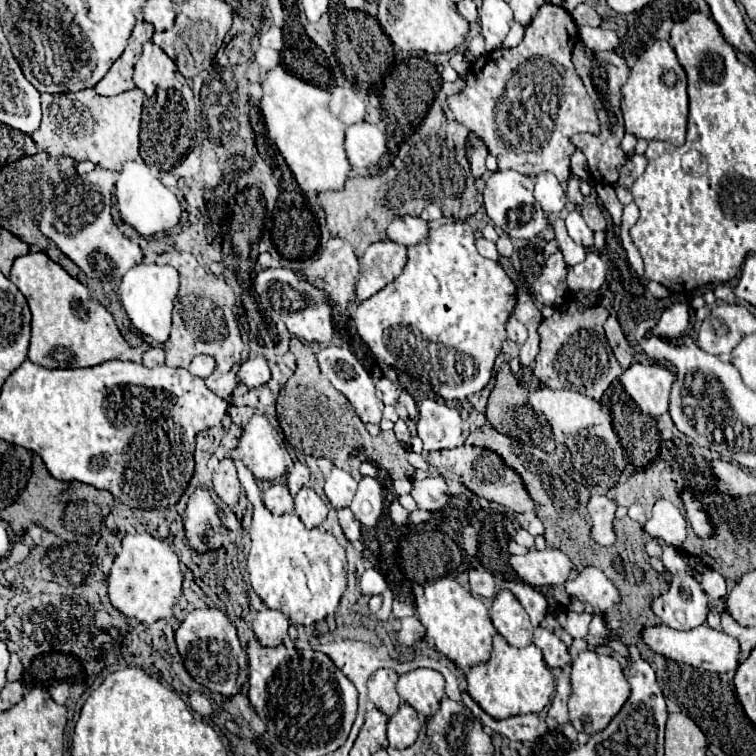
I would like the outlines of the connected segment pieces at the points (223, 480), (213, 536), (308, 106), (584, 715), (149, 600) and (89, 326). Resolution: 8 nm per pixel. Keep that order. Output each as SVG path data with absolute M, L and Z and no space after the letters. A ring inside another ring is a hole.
M222 459L214 471L214 491L226 505L236 505L240 495L240 481L232 459Z
M196 487L184 511L184 533L196 553L210 553L222 547L222 519L210 491Z
M276 65L272 71L268 71L262 89L264 95L260 99L260 109L268 135L292 169L304 196L308 199L320 191L342 189L350 171L344 153L346 125L330 113L330 93L292 75L284 65Z
M586 649L574 659L570 683L572 683L572 695L568 699L570 721L576 727L576 731L584 731L588 735L594 735L600 729L604 729L618 715L622 705L630 697L630 683L626 681L620 663L612 655L598 653L596 649Z
M134 533L122 539L122 551L116 555L108 575L108 593L114 609L142 623L156 623L172 615L182 595L182 571L172 547L148 533Z
M28 253L14 261L8 277L26 297L30 311L31 339L30 361L46 369L92 367L104 361L142 361L146 345L132 347L124 341L114 317L92 297L92 293L72 279L58 263L46 253ZM76 357L76 359L74 359Z

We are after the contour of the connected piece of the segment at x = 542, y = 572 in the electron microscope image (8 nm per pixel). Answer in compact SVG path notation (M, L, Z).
M534 549L526 555L512 555L510 565L520 575L520 579L534 587L564 585L564 581L568 581L574 571L574 563L558 549Z

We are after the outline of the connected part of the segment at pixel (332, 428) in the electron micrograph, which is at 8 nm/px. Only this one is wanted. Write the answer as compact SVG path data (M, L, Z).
M292 339L290 351L296 355L298 367L288 379L284 395L280 395L276 403L278 423L288 443L304 455L330 459L336 467L348 471L356 479L360 479L360 473L356 471L354 463L358 455L356 449L362 449L368 461L374 461L380 469L386 469L390 477L394 477L394 471L400 471L404 477L412 477L414 467L408 463L408 451L404 449L404 445L394 441L394 435L368 435L366 424L360 421L354 407L348 405L348 399L340 391L332 389L332 383L320 373L312 347L308 343L302 343L300 339Z

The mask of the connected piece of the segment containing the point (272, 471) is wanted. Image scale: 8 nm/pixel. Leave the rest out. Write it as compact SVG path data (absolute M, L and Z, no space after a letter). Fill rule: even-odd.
M254 415L248 421L234 454L235 458L242 459L256 479L264 481L282 477L288 463L284 437L264 415Z

